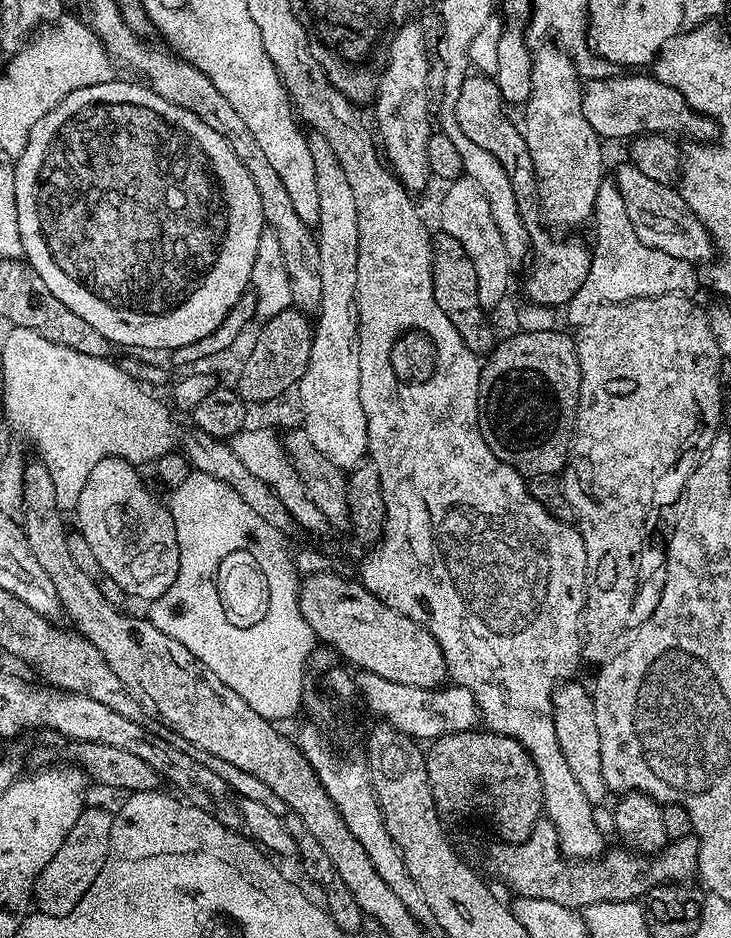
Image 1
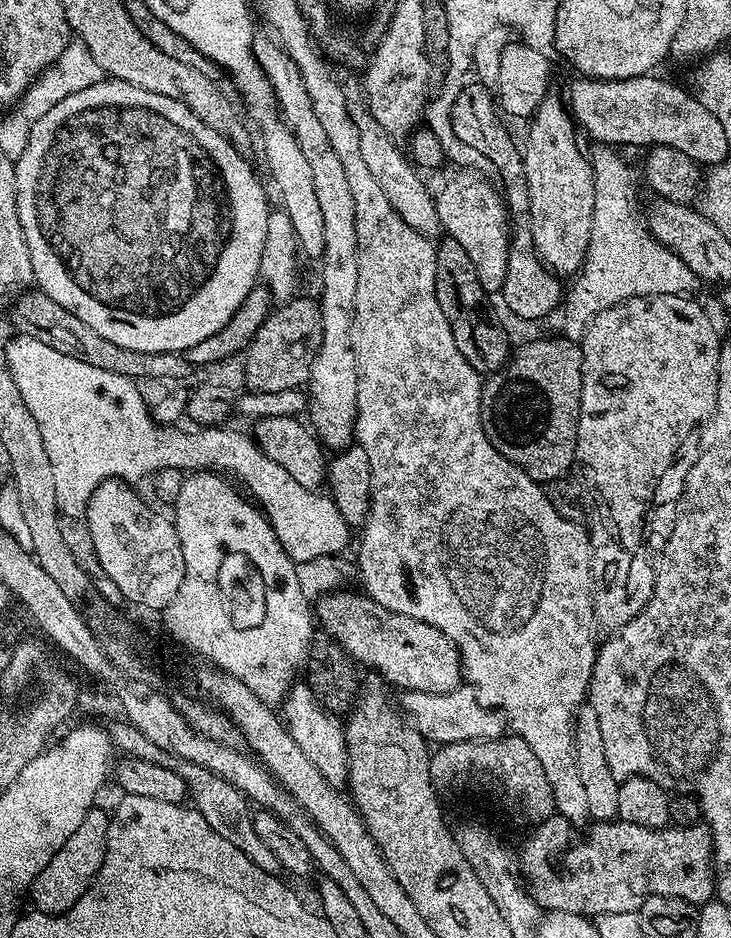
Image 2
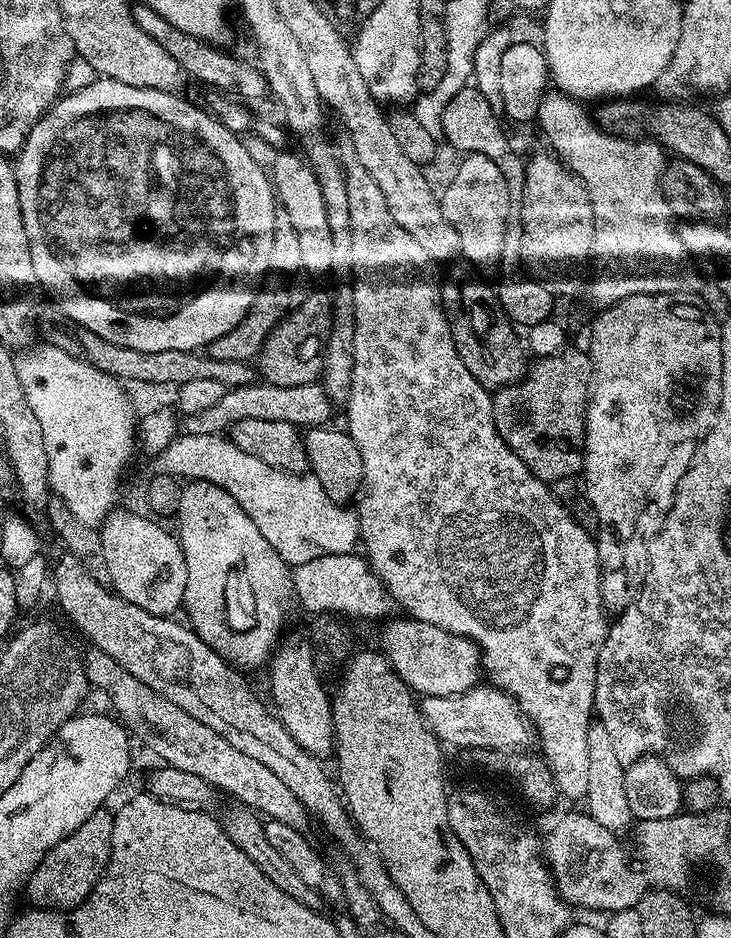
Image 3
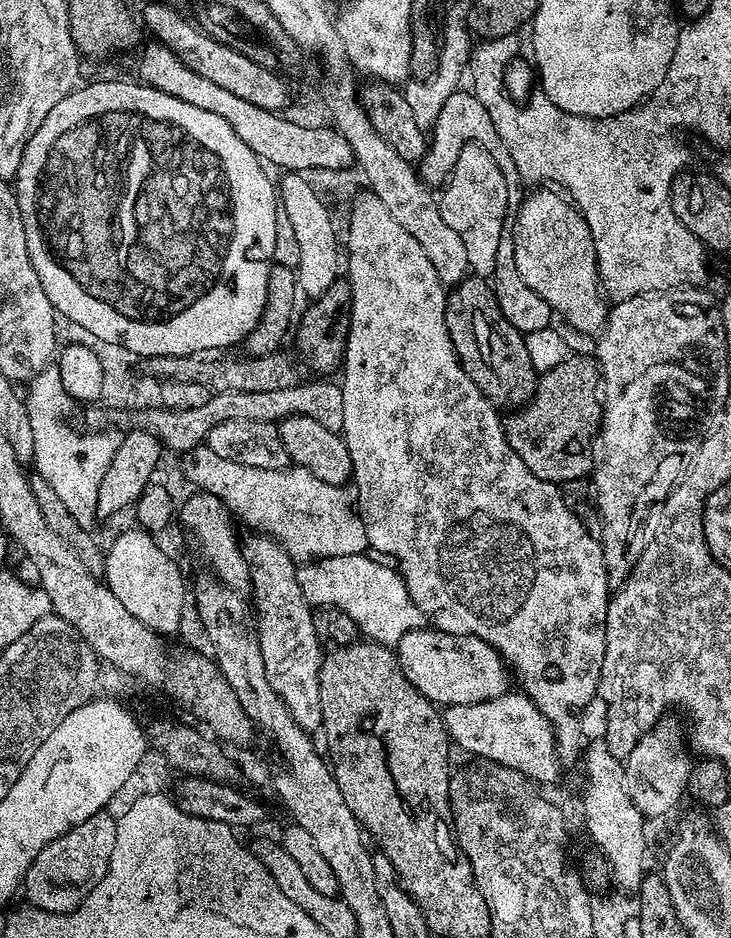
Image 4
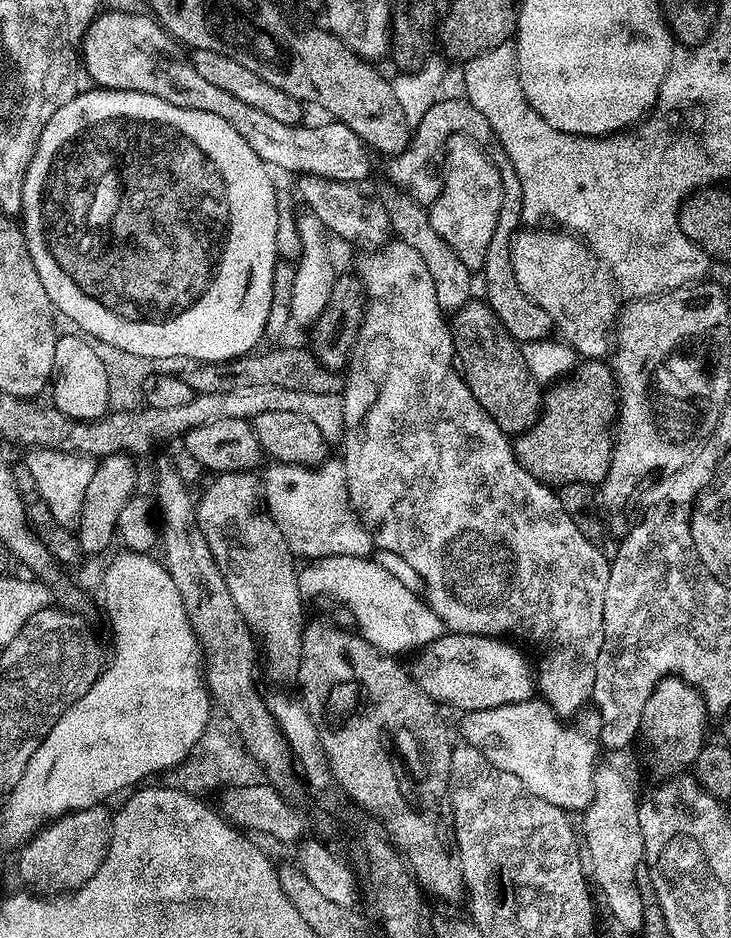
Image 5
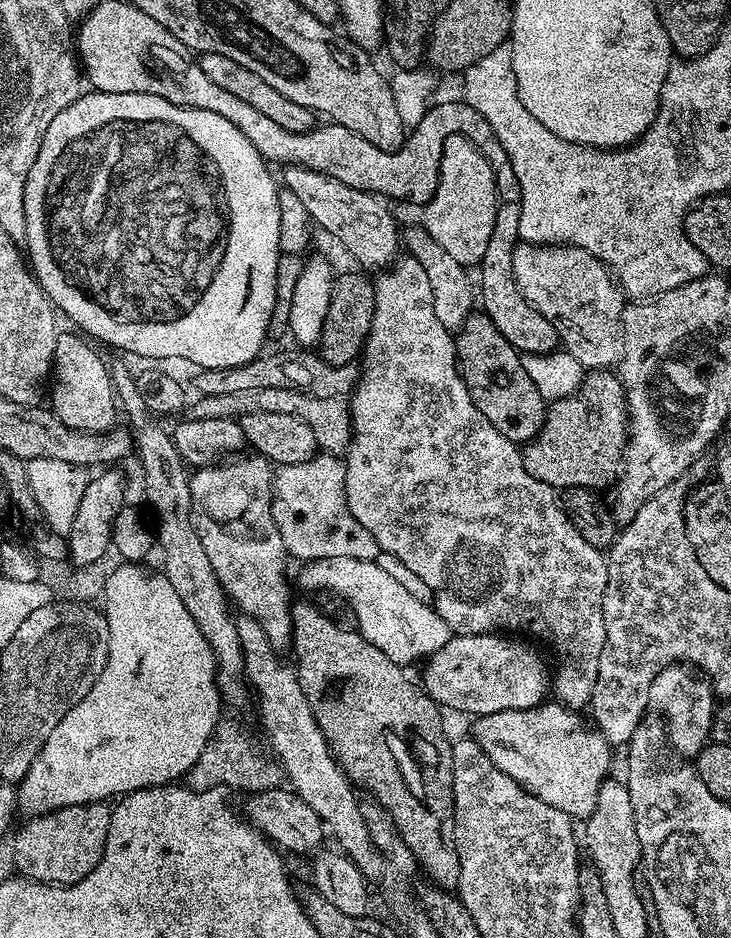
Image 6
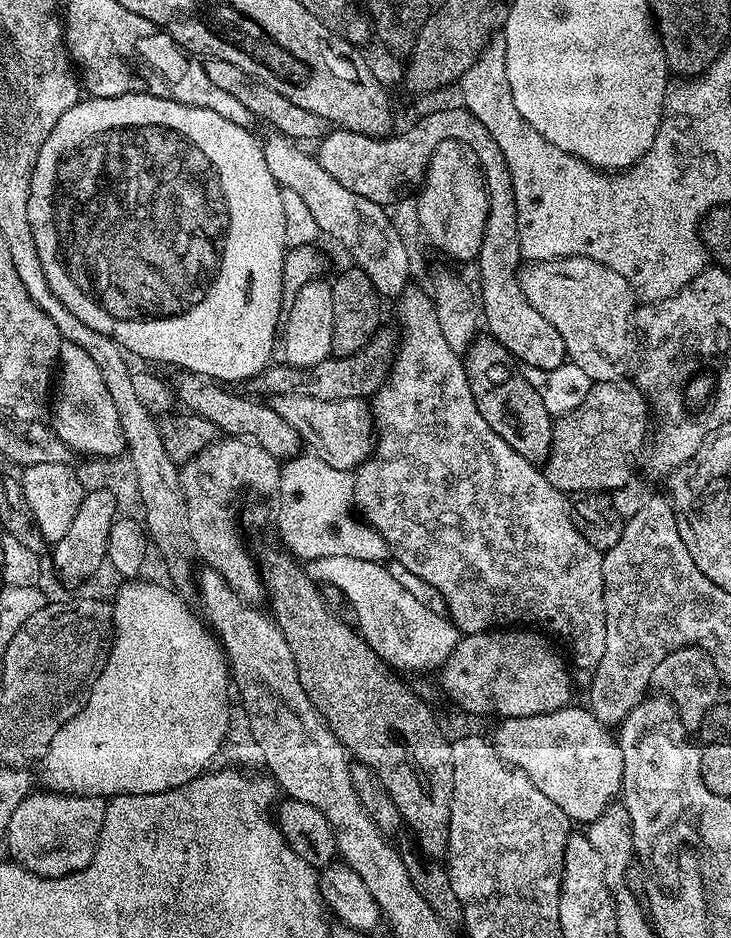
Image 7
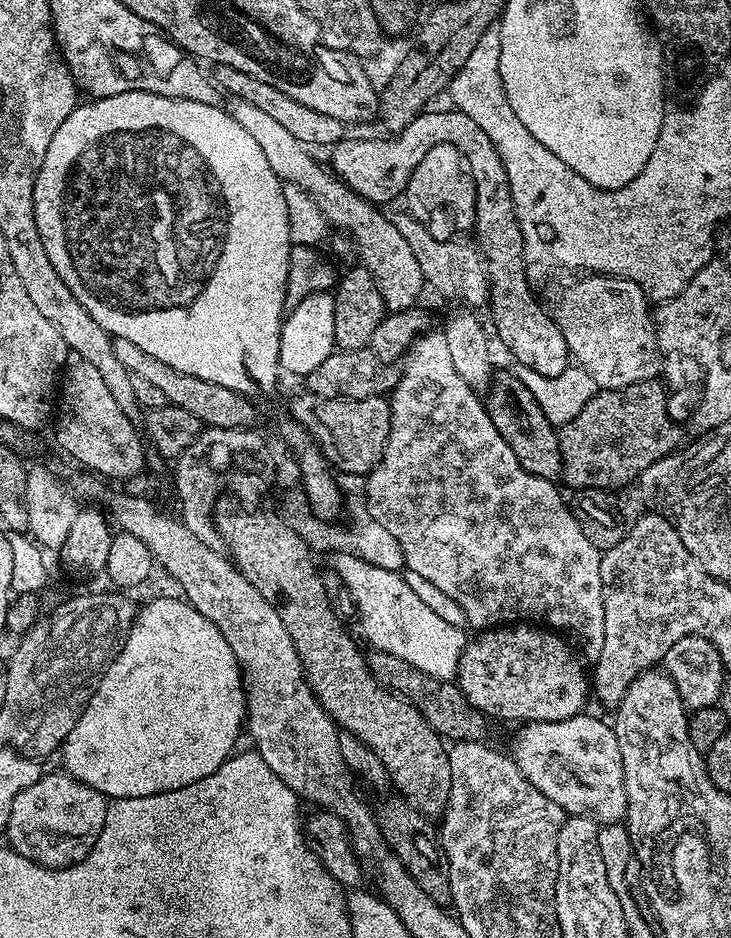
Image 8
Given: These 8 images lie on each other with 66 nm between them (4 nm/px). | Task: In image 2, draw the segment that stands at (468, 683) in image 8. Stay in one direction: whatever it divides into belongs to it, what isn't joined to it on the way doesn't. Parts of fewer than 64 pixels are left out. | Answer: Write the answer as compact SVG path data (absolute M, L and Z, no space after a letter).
M337 590L326 592L314 604L319 627L338 641L357 665L378 673L393 689L404 692L446 694L461 687L460 652L430 622L418 622L406 614L398 614L386 606L378 606L363 591Z

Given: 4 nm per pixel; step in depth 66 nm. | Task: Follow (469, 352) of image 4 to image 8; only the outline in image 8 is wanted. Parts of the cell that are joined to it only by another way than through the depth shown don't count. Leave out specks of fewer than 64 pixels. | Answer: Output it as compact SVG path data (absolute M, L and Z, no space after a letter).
M506 370L500 377L498 376L486 389L486 407L490 422L494 422L494 430L498 430L506 446L514 450L514 458L518 458L522 470L538 478L559 481L562 473L560 471L560 437L557 429L542 412L542 407L535 401L534 395L530 394L530 390L511 371Z

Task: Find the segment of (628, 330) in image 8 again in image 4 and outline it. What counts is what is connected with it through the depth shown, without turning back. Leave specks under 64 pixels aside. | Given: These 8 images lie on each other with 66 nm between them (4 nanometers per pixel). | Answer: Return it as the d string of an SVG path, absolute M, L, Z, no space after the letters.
M540 186L525 195L514 220L514 266L518 266L518 274L529 292L542 297L553 313L574 329L592 335L599 333L608 321L610 304L601 289L594 238L580 209L563 191Z

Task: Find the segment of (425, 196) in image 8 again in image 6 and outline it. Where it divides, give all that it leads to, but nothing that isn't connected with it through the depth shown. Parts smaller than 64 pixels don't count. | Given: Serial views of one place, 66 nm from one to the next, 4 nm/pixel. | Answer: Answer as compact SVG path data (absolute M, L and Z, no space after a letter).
M450 134L440 145L440 181L436 184L436 193L428 200L424 208L424 220L422 226L446 250L446 254L452 255L463 268L475 269L486 254L486 245L490 243L490 234L494 234L494 222L496 211L500 201L496 194L496 172L490 166L490 162L462 134Z

